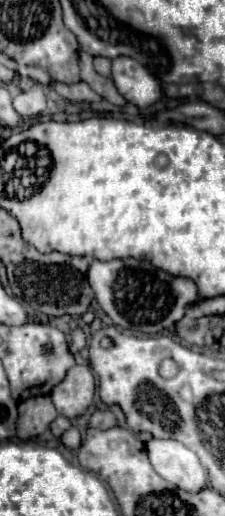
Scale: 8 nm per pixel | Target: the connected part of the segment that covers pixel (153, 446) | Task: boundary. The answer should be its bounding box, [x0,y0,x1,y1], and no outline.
[146,439,206,493]

